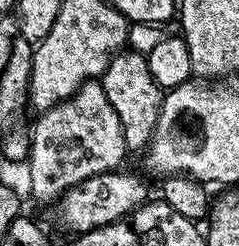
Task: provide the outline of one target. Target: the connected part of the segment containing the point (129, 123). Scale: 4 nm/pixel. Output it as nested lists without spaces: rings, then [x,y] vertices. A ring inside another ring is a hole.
[[[120,50],[109,62],[101,77],[105,98],[117,110],[117,118],[121,122],[123,137],[128,149],[142,150],[146,148],[155,132],[159,111],[163,108],[164,89],[161,88],[150,73],[147,56],[132,50]]]

